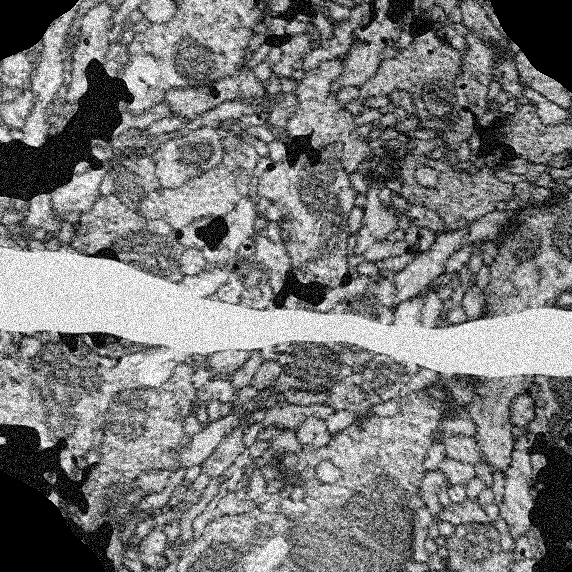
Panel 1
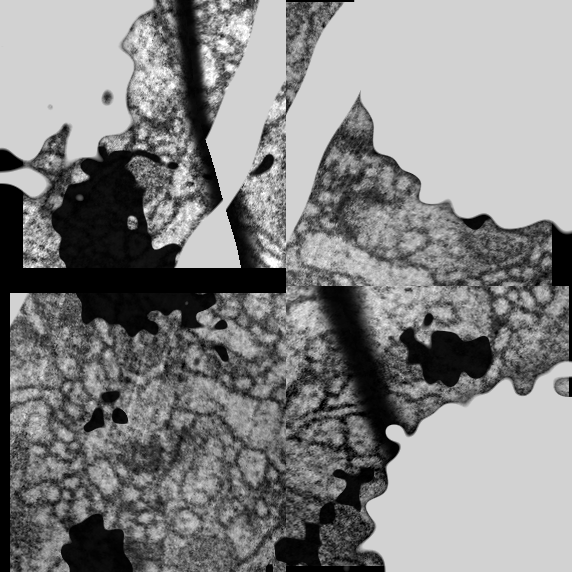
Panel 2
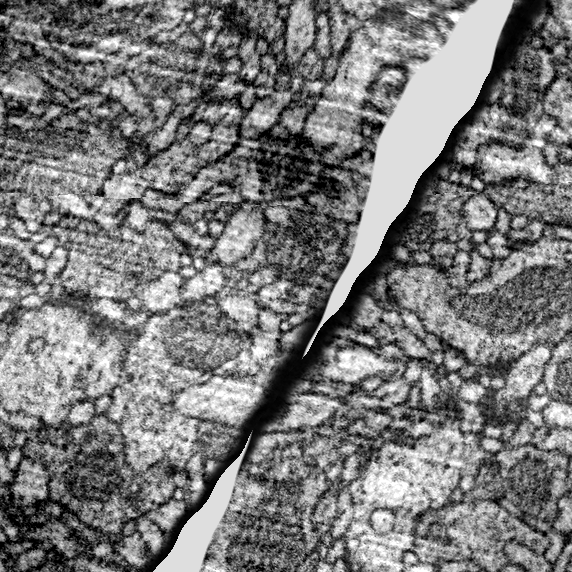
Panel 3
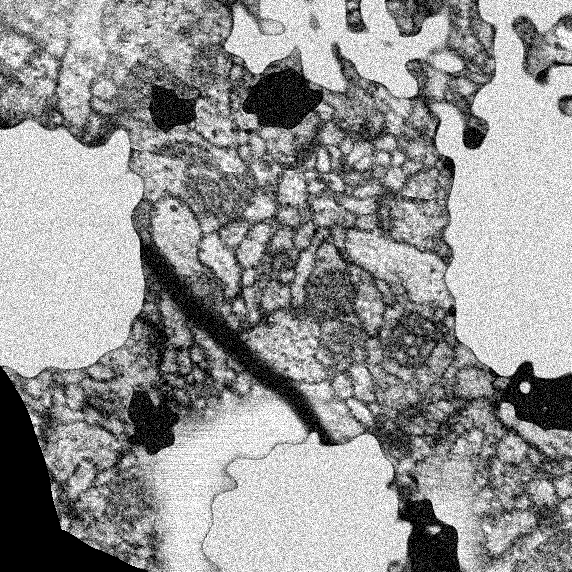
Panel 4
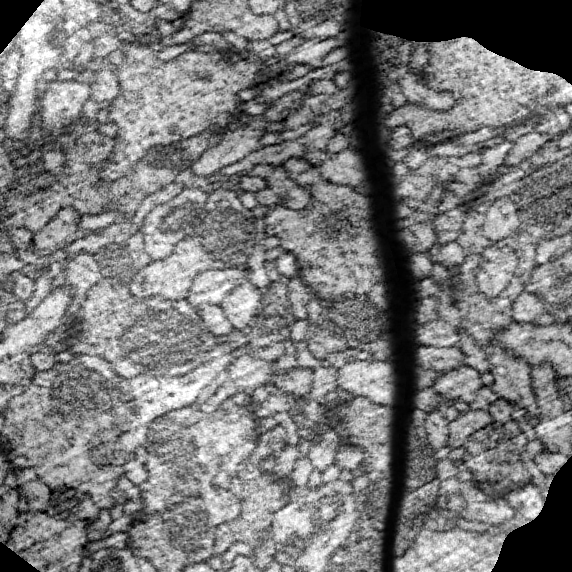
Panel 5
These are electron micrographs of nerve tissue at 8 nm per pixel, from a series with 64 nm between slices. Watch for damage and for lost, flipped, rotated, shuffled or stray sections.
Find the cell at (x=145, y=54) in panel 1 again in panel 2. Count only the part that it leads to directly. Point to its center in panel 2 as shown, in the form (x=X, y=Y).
(x=147, y=79)

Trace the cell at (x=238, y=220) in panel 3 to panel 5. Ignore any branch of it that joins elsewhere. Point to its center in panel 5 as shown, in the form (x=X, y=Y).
(x=377, y=380)

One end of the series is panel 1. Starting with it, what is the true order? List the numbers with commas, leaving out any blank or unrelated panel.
1, 5, 4, 2, 3

